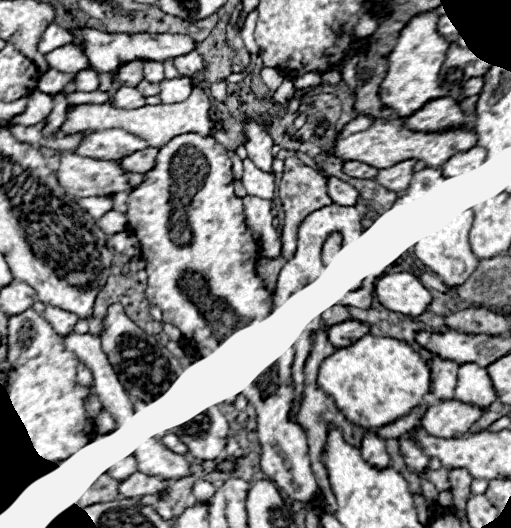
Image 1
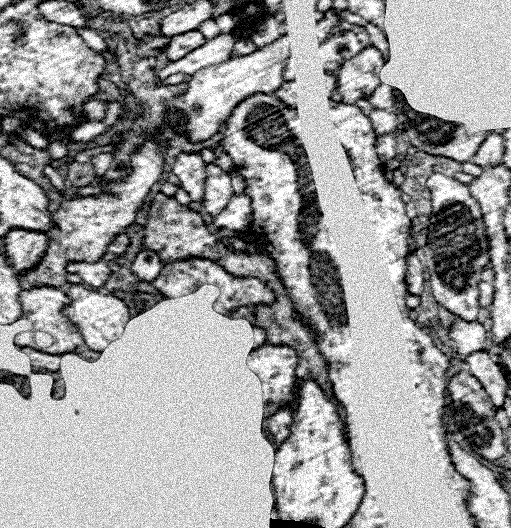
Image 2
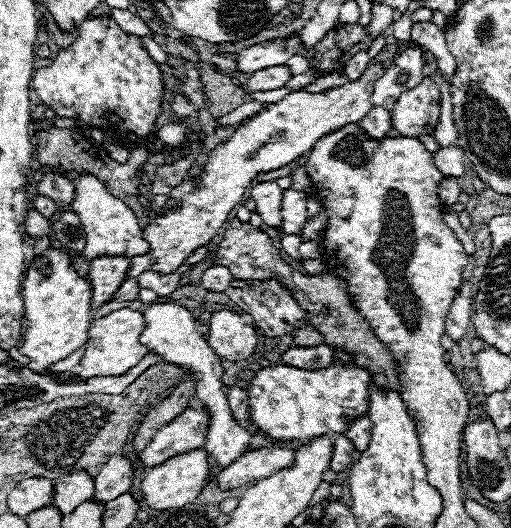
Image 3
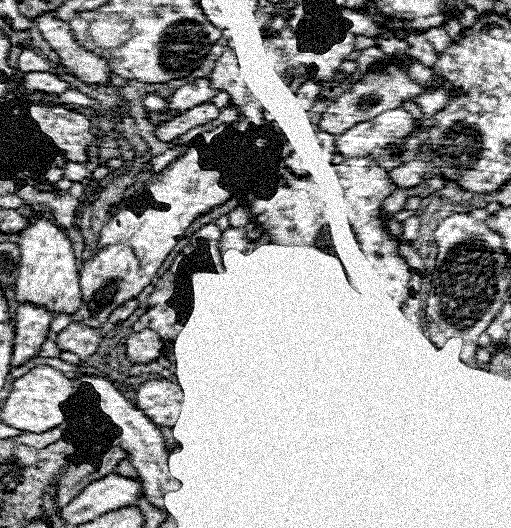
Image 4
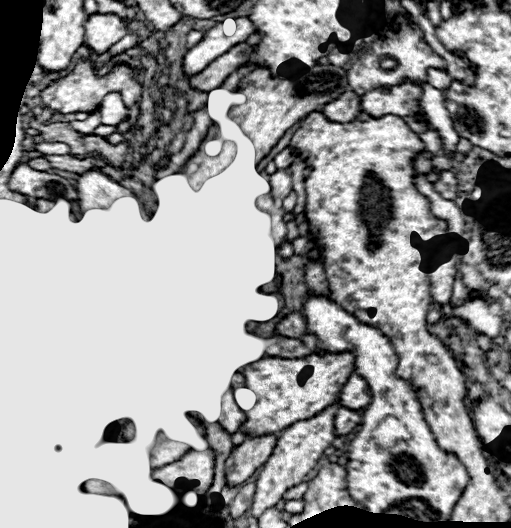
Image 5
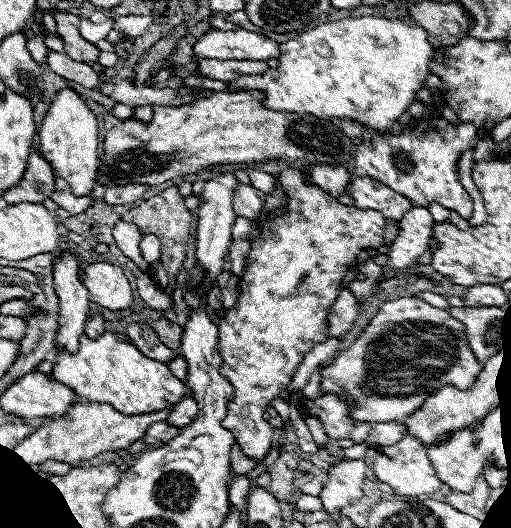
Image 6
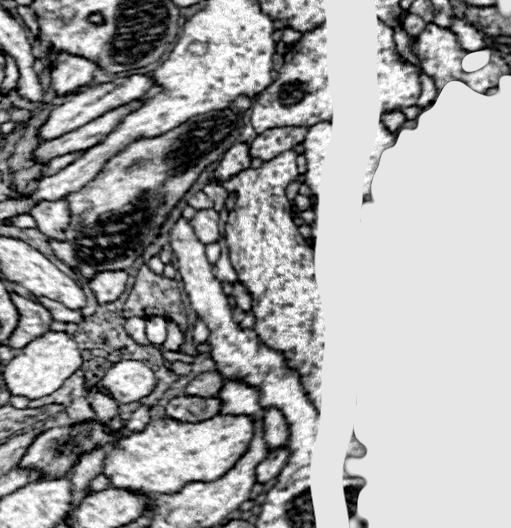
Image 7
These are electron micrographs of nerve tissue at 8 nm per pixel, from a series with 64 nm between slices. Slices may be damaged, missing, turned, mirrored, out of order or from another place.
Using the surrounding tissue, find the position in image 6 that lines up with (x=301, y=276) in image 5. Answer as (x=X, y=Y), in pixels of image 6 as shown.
(x=207, y=303)

